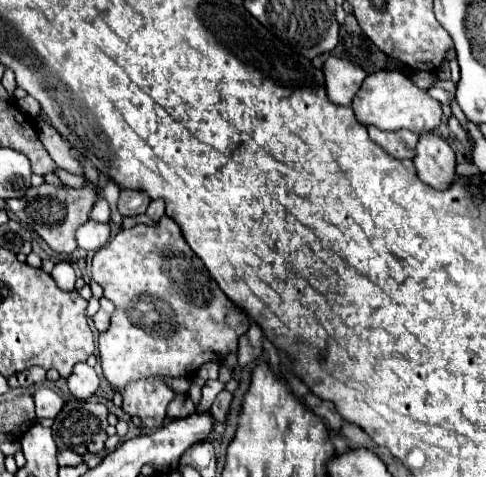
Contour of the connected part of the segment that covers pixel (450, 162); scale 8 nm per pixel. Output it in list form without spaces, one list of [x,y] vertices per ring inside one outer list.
[[[422,133],[416,145],[414,153],[414,165],[418,171],[418,177],[436,189],[448,187],[454,179],[454,151],[452,147],[434,133]]]

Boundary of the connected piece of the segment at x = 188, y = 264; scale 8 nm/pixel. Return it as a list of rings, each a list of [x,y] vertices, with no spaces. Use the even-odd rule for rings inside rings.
[[[166,215],[156,225],[134,225],[132,229],[122,229],[114,239],[100,247],[92,257],[92,281],[96,281],[104,289],[104,297],[116,305],[108,331],[100,333],[98,339],[102,371],[112,389],[124,389],[132,381],[154,375],[192,377],[200,365],[222,361],[228,353],[236,351],[238,337],[250,327],[248,315],[230,299],[226,301],[224,291],[210,279],[204,263],[184,241],[180,227]],[[206,281],[210,291],[204,291]],[[154,303],[160,307],[168,305],[172,309],[170,317],[166,311],[154,311]]]

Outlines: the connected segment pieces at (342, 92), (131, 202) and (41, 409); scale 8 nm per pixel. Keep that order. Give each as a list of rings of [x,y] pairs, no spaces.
[[[328,57],[324,63],[324,75],[328,79],[328,99],[336,105],[350,107],[354,95],[364,83],[366,71],[346,59]]]
[[[122,189],[118,199],[118,211],[122,217],[136,217],[146,211],[148,203],[150,203],[148,193],[136,189]]]
[[[40,387],[34,393],[34,403],[36,403],[38,419],[42,419],[42,417],[56,417],[60,413],[60,409],[64,407],[64,399],[56,391],[52,391],[48,387]]]

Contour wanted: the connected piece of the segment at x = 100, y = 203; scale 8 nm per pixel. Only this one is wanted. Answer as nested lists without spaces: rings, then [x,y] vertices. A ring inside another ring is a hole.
[[[98,199],[96,201],[96,205],[90,211],[90,219],[94,219],[94,221],[106,221],[106,223],[110,221],[110,207],[108,207],[106,199]]]

